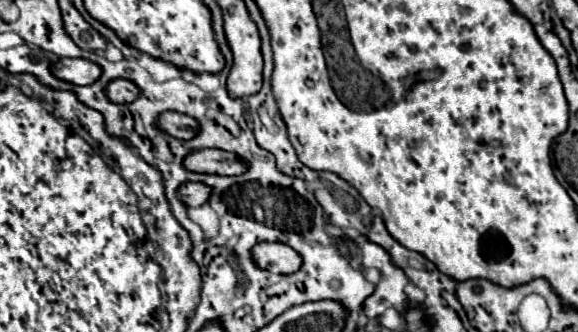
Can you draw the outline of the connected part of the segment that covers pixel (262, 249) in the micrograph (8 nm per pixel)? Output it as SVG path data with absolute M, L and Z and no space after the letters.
M261 241L251 249L251 257L257 267L269 273L295 273L301 267L301 257L285 243Z

